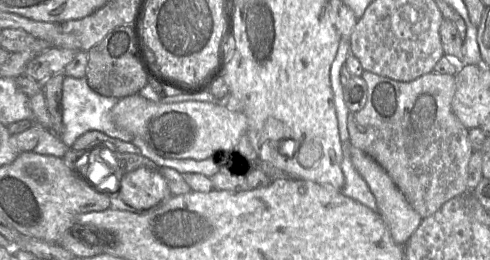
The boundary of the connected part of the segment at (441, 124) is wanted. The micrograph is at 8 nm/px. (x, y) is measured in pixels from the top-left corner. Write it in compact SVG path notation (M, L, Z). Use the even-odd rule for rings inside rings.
M364 70L361 77L367 84L368 97L363 109L349 113L348 131L351 145L373 158L388 173L423 219L435 214L448 200L470 192L468 168L474 150L469 130L452 111L456 75L431 72L410 82L400 82Z

